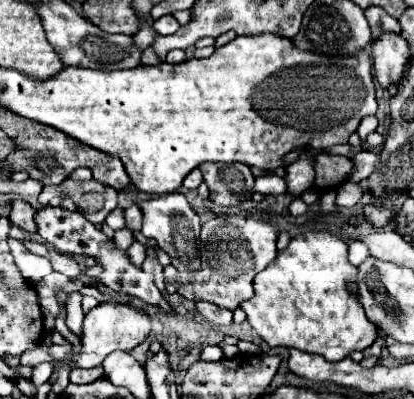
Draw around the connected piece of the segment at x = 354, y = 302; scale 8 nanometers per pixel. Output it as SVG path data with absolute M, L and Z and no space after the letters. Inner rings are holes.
M307 230L297 234L279 256L261 270L255 280L255 296L241 304L249 324L269 346L287 346L303 352L319 354L329 362L339 362L355 350L365 350L377 338L377 328L367 320L359 298L349 290L347 282L357 280L357 268L347 260L347 242L331 232Z

